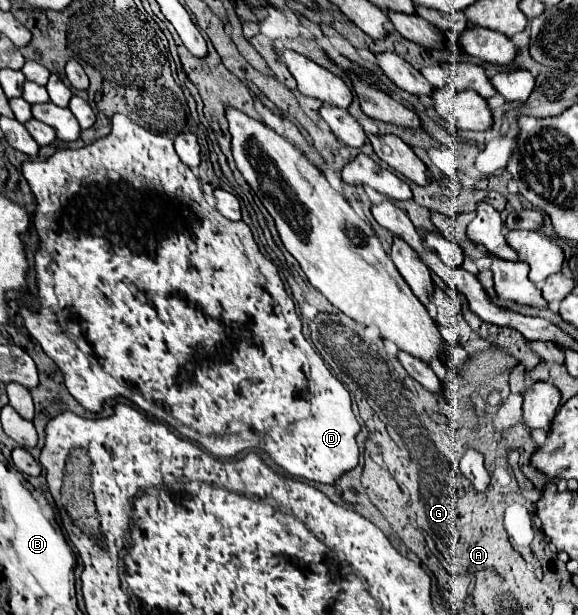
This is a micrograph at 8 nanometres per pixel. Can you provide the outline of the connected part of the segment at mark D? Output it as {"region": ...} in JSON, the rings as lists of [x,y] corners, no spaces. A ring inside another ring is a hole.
{"region":[[[115,115],[109,135],[81,149],[57,149],[47,161],[25,161],[21,165],[21,173],[35,197],[33,225],[39,237],[39,249],[34,256],[34,270],[37,275],[36,295],[39,305],[37,309],[29,309],[23,301],[17,301],[19,317],[23,319],[23,325],[27,327],[31,337],[35,337],[35,341],[43,347],[45,355],[57,365],[67,391],[81,407],[99,413],[107,399],[125,397],[145,415],[167,423],[181,437],[205,447],[219,459],[233,457],[243,449],[257,449],[269,455],[283,473],[325,485],[333,485],[343,473],[351,471],[357,465],[359,449],[355,437],[361,427],[351,411],[349,391],[327,369],[313,345],[305,341],[293,299],[287,295],[275,263],[261,255],[251,229],[243,221],[233,223],[225,219],[217,209],[207,205],[197,177],[193,177],[191,169],[179,159],[169,137],[149,133],[129,117]],[[56,305],[59,311],[69,313],[69,319],[57,321],[54,313]]]}

